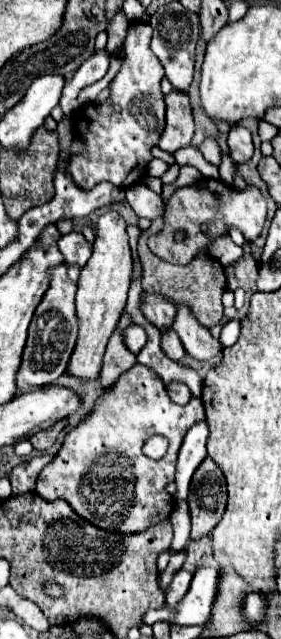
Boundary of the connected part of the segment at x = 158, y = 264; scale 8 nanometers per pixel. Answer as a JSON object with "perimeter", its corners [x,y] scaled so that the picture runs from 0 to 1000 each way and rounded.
{"perimeter":[[[562,340],[555,346],[541,346],[534,358],[505,362],[498,365],[498,374],[491,374],[491,402],[498,402],[498,412],[505,412],[505,449],[512,455],[534,455],[534,459],[577,459],[591,465],[605,465],[626,477],[676,477],[698,499],[726,509],[726,512],[754,512],[769,505],[783,505],[790,499],[790,490],[797,490],[797,480],[790,480],[790,459],[804,455],[804,430],[797,430],[797,418],[783,415],[776,405],[762,405],[754,399],[740,396],[705,396],[683,412],[669,415],[612,415],[598,408],[577,408],[569,402],[541,399],[520,377],[534,368],[555,368],[562,362],[577,358],[577,340]]]}

